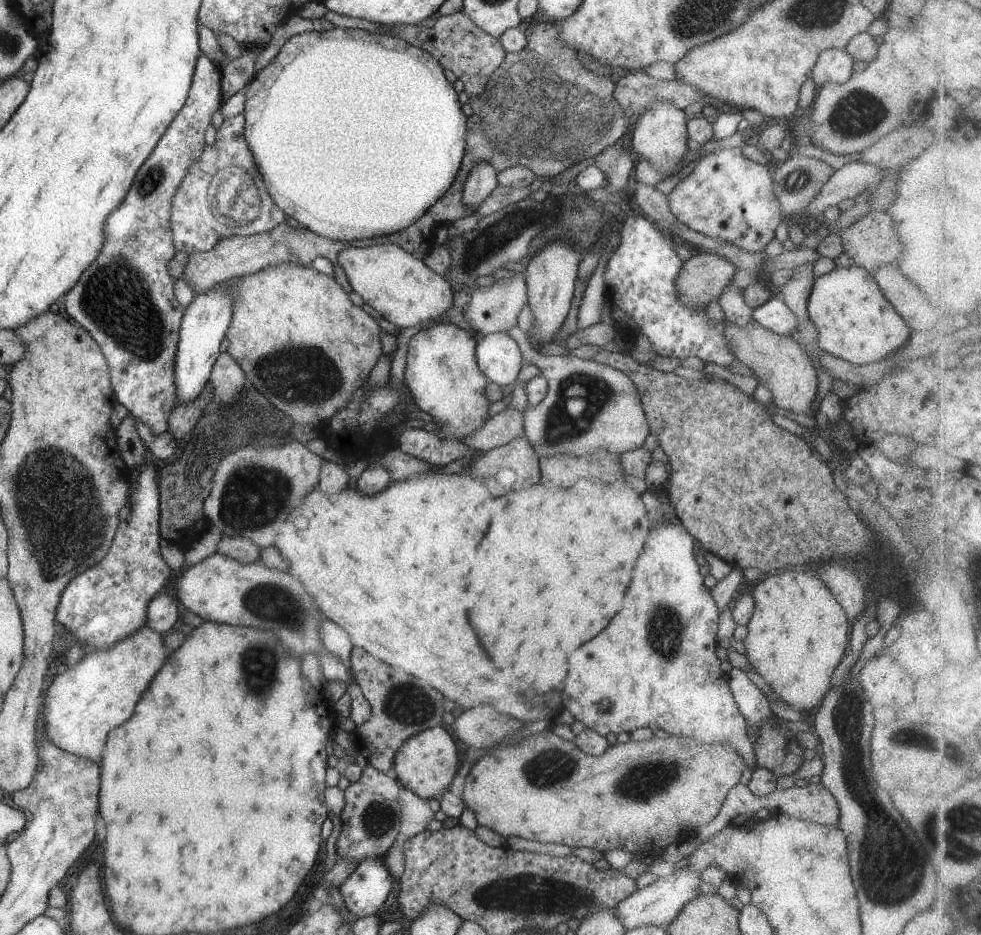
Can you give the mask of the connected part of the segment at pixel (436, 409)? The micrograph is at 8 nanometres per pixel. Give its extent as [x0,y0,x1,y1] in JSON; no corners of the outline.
[404,323,491,439]

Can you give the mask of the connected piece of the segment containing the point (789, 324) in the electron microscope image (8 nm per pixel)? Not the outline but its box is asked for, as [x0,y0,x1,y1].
[752,299,799,337]

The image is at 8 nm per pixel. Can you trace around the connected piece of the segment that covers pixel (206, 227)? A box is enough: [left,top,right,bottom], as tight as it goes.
[169,114,287,252]

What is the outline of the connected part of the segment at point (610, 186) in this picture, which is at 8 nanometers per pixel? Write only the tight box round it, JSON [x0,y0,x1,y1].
[594,142,636,193]

